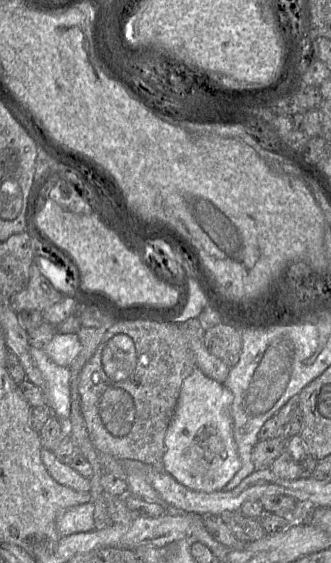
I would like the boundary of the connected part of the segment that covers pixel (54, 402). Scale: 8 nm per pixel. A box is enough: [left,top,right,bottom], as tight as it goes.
[31,347,71,421]

